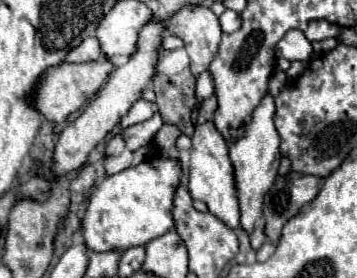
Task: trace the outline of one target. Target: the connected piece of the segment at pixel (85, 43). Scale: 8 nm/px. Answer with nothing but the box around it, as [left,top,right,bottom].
[66,36,102,62]

